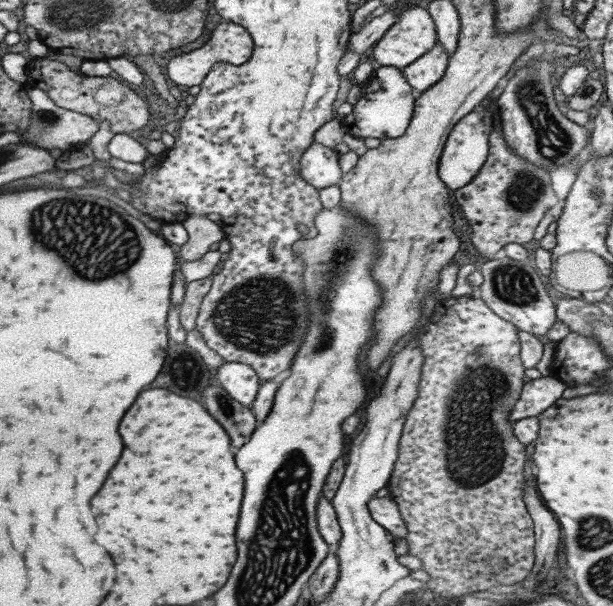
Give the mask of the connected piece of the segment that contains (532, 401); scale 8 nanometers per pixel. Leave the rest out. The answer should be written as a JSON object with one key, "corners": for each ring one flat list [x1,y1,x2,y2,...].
{"corners":[[547,376,529,380,522,385,517,401,509,412,508,418,519,421,524,417,535,417,556,399,561,398,561,392,566,388,562,381]]}

